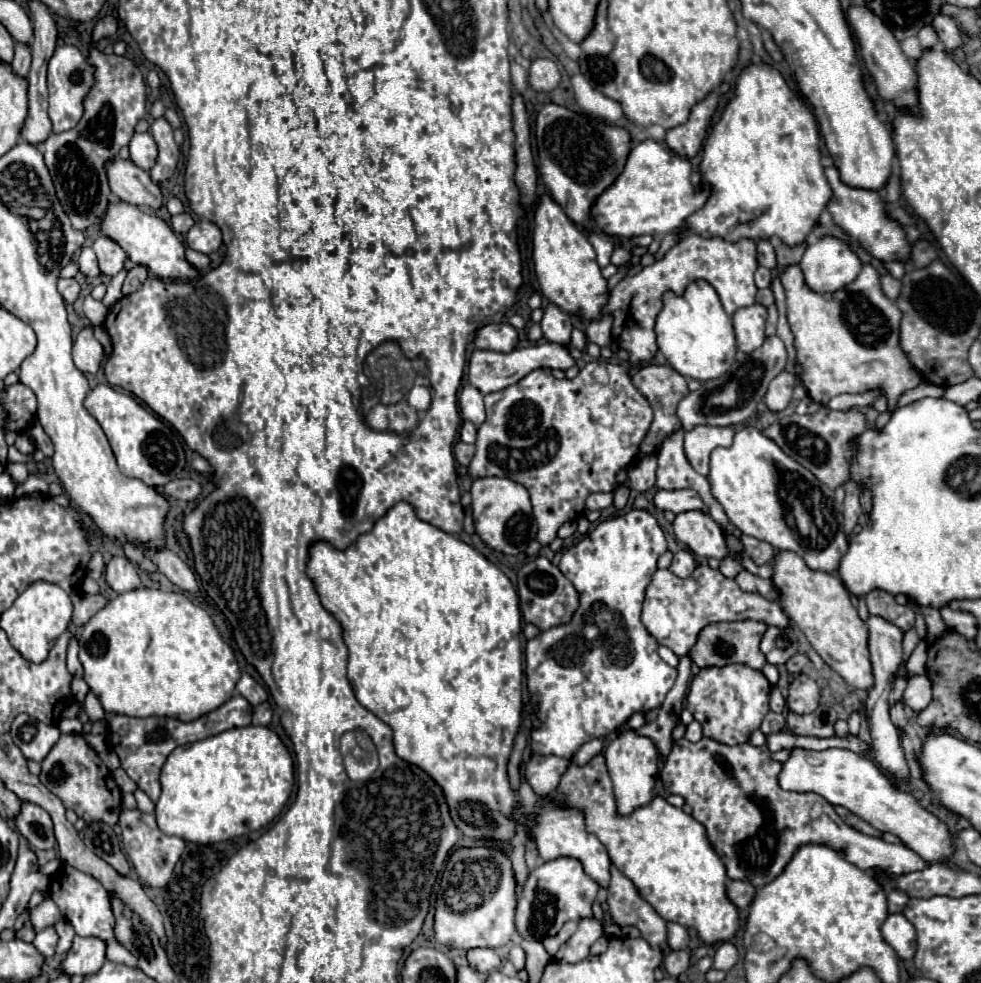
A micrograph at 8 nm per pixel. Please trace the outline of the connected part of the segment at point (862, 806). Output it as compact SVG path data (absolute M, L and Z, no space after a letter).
M795 747L791 757L783 763L779 785L787 791L813 791L825 797L831 805L849 809L875 829L897 835L905 847L915 851L927 863L949 861L957 851L951 831L941 819L923 809L909 791L903 791L899 785L895 785L895 781L891 781L891 777L875 761L849 749L809 751Z

